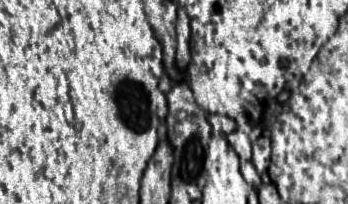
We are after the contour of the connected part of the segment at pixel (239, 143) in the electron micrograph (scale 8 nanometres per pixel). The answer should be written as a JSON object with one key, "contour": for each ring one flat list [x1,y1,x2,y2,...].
{"contour":[[233,131,231,135,227,135,227,141,231,143,231,147,235,149,235,153,243,161,251,159,251,141,249,141,249,137,243,131]]}

